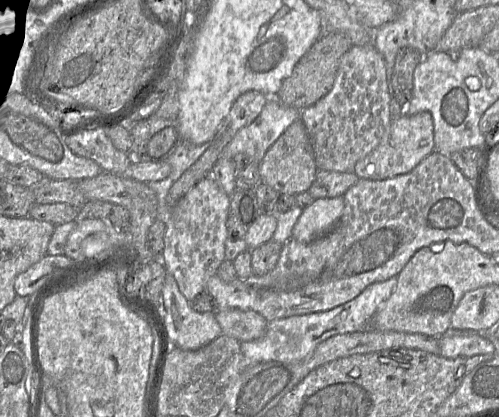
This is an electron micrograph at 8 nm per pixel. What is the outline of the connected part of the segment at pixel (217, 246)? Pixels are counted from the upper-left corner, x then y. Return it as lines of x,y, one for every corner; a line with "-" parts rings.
210,177
197,182
172,208
159,258
188,301
205,291
211,276
225,260
229,196

